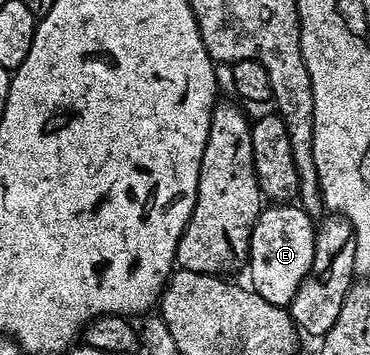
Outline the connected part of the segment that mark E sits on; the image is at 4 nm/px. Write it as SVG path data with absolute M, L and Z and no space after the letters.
M273 202L262 207L259 218L251 230L251 242L249 243L249 258L247 269L249 268L249 280L254 292L259 294L259 298L267 298L275 306L285 308L295 298L295 290L307 278L311 270L311 262L315 258L315 238L317 229L314 217L305 213L305 209L293 202Z

